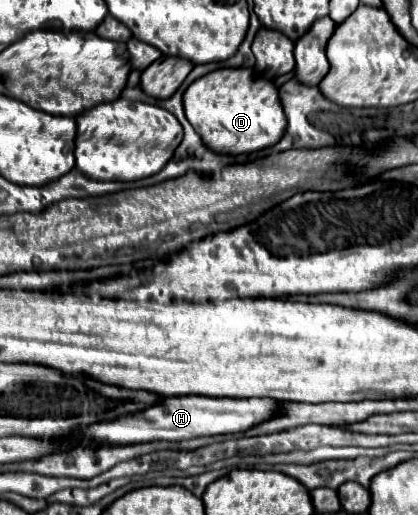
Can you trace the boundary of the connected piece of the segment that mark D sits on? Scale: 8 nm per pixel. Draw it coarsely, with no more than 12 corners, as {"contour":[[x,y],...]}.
{"contour":[[247,67],[187,87],[187,121],[225,155],[287,129],[279,89]]}

